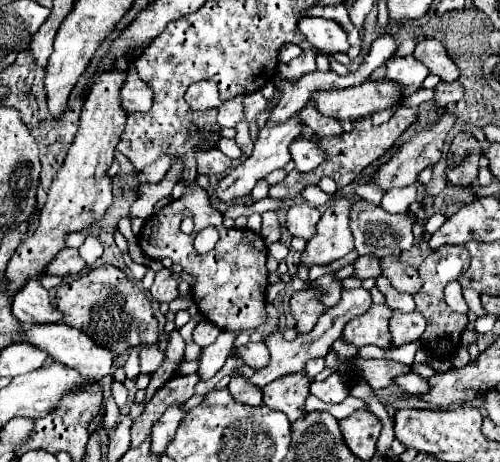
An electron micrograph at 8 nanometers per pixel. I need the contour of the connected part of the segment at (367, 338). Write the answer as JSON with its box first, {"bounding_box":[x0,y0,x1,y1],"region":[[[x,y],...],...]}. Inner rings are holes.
{"bounding_box":[343,304,393,350],"region":[[[373,304],[367,314],[353,318],[347,322],[343,330],[343,338],[357,348],[375,344],[383,350],[391,348],[391,332],[389,332],[389,320],[393,310],[387,304]]]}

